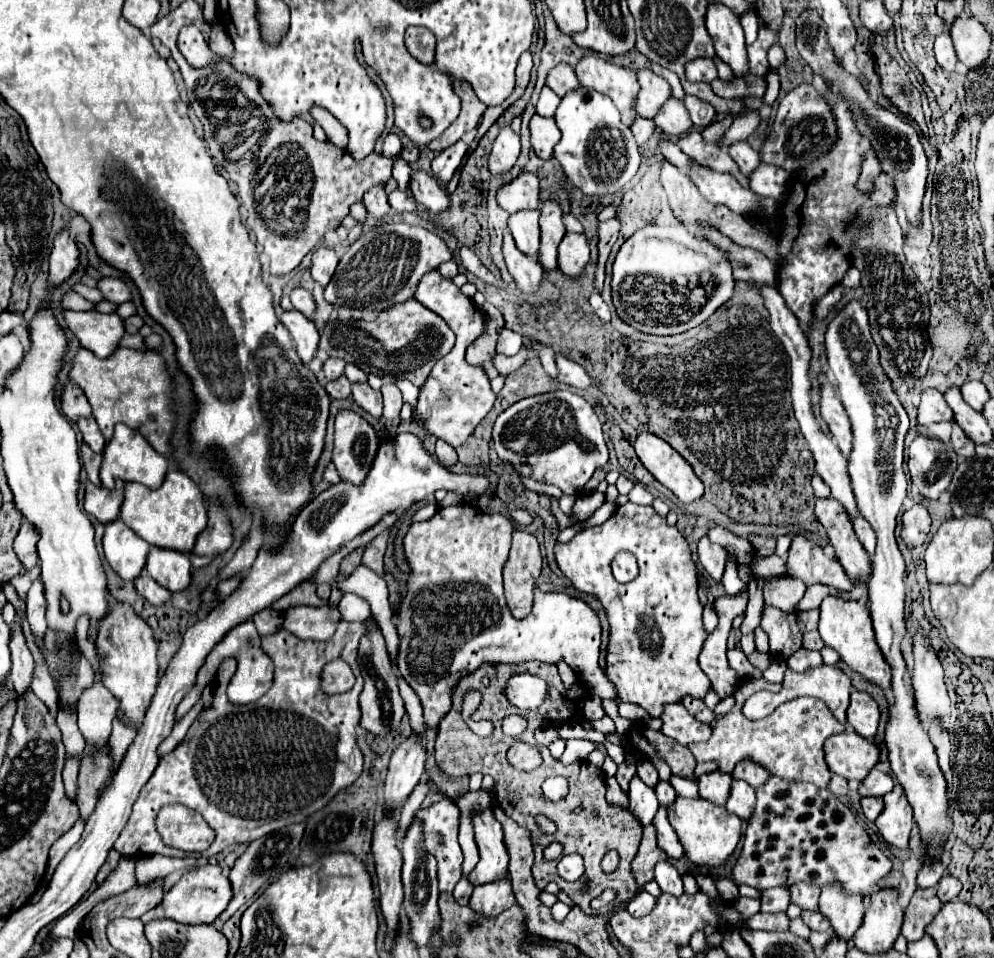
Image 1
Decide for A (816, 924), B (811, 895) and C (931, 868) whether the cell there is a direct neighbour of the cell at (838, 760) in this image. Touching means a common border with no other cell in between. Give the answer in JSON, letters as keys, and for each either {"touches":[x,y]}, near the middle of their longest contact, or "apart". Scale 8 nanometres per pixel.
{"A":"apart","B":"apart","C":"apart"}

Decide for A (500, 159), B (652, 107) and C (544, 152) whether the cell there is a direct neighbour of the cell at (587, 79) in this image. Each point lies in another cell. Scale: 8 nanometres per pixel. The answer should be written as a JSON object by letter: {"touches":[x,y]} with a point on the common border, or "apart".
{"A":"apart","B":{"touches":[637,93]},"C":"apart"}

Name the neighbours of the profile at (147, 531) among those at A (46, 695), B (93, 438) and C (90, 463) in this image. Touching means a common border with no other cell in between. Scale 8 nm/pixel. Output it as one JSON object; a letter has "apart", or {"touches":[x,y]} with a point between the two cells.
{"A":"apart","B":"apart","C":"apart"}

